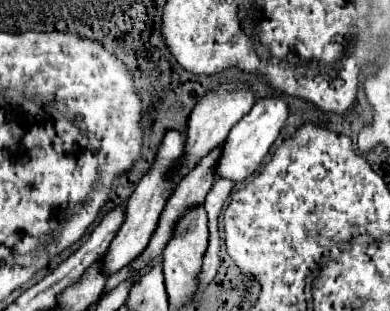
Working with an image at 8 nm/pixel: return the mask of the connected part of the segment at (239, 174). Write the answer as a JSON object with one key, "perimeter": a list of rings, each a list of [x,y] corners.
{"perimeter":[[[272,96],[272,98],[260,98],[252,106],[252,110],[230,130],[228,140],[224,144],[224,152],[220,156],[216,176],[226,176],[228,180],[244,182],[264,160],[270,146],[278,138],[284,122],[288,118],[288,102],[284,96]]]}

